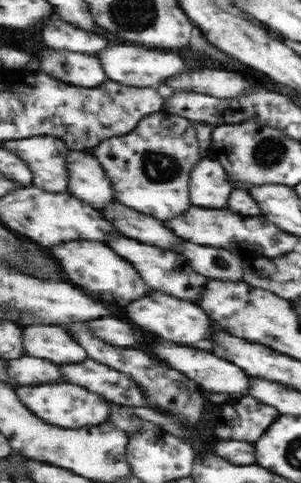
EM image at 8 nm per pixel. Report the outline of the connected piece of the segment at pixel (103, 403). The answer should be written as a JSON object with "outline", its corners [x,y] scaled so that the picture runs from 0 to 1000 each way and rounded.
{"outline":[[[173,791],[130,799],[66,799],[56,816],[106,855],[146,874],[209,888],[269,888],[289,882],[336,880],[359,872],[372,857],[372,836],[346,820],[306,814],[269,797],[233,791]]]}

